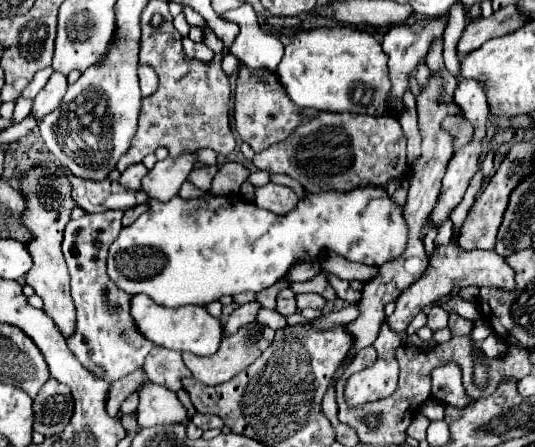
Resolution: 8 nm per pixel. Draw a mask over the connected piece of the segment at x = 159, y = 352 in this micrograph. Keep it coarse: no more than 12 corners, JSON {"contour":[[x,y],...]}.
{"contour":[[154,346],[144,370],[150,382],[172,392],[192,376],[182,354]]}

